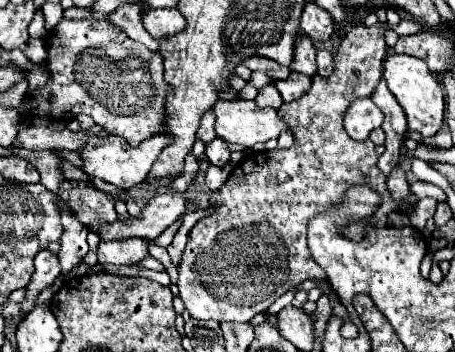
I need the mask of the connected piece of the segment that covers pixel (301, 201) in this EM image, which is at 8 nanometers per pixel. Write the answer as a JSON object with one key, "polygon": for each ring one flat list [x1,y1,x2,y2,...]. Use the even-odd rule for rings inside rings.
{"polygon":[[363,23,353,25,333,57,333,75,323,79,316,74,311,89,301,99,283,103,279,109,279,115,287,119,287,125,291,127,291,133,295,137,293,147,249,153,231,171,225,185,215,195,211,195,213,213,199,219,191,229,189,241,183,251,183,263,179,265,179,297,183,299,185,309,193,319,249,323,257,313,263,313,277,297,307,279,317,281,319,291,323,295,329,295,331,289,327,287,325,271,321,271,307,247,307,221,323,211,329,211,329,207,333,207,333,203,339,201,351,185,369,185,381,193,383,203,377,211,377,219,371,217,371,223,375,227,385,227,389,213,413,209,417,205,419,199,415,195,411,195,411,199,391,197,385,185,385,175,377,167,375,145,371,141,351,141,343,129,343,115,347,107,359,97,369,97,381,79,383,57,387,49,383,31,383,23,377,23,373,27,365,27]]}

